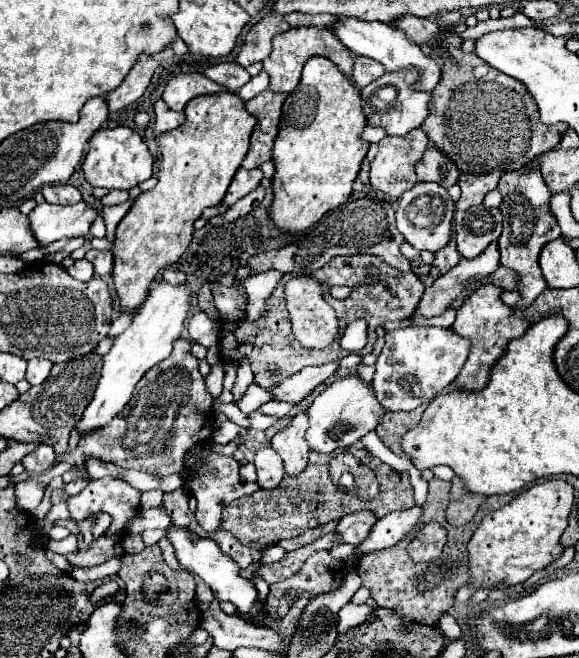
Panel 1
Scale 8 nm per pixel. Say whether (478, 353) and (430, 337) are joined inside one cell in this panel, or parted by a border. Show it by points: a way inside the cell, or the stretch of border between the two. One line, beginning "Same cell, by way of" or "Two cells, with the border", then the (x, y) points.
Two cells, with the border (450, 329), (455, 334), (458, 334), (458, 337), (463, 337), (470, 341), (467, 361), (450, 387)

